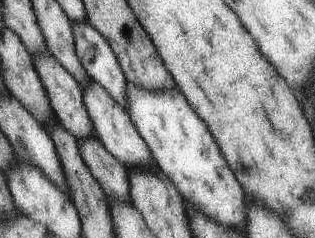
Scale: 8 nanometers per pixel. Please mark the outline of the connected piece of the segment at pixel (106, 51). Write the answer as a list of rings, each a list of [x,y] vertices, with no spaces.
[[[72,21],[71,29],[74,37],[75,53],[86,74],[92,81],[96,81],[104,88],[114,102],[126,108],[125,76],[104,37],[87,21]]]

